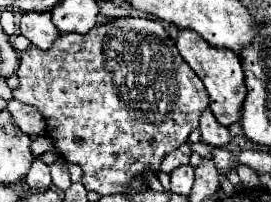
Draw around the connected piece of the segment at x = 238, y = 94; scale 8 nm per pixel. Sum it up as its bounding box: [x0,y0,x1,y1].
[176,30,246,126]

